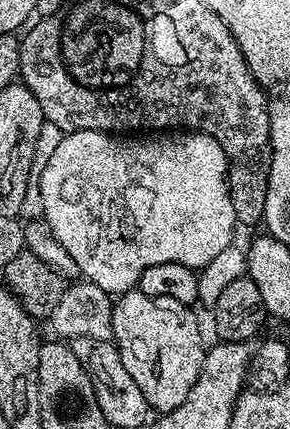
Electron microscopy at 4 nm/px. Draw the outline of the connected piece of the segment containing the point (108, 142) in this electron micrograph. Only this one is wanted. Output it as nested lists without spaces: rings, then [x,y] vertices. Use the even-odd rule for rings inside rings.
[[[101,131],[69,133],[63,136],[61,143],[57,143],[53,155],[49,155],[49,163],[45,163],[45,167],[38,170],[37,185],[38,181],[39,201],[43,204],[42,220],[47,222],[52,236],[73,257],[80,274],[97,287],[101,287],[101,291],[105,291],[108,295],[132,292],[139,284],[141,271],[145,271],[145,267],[157,267],[157,263],[181,263],[190,269],[203,271],[210,261],[217,260],[230,247],[231,240],[235,237],[235,229],[237,230],[233,203],[229,199],[227,186],[225,151],[221,151],[221,143],[217,143],[217,139],[204,133],[190,131],[171,131],[166,135],[116,135]]]

